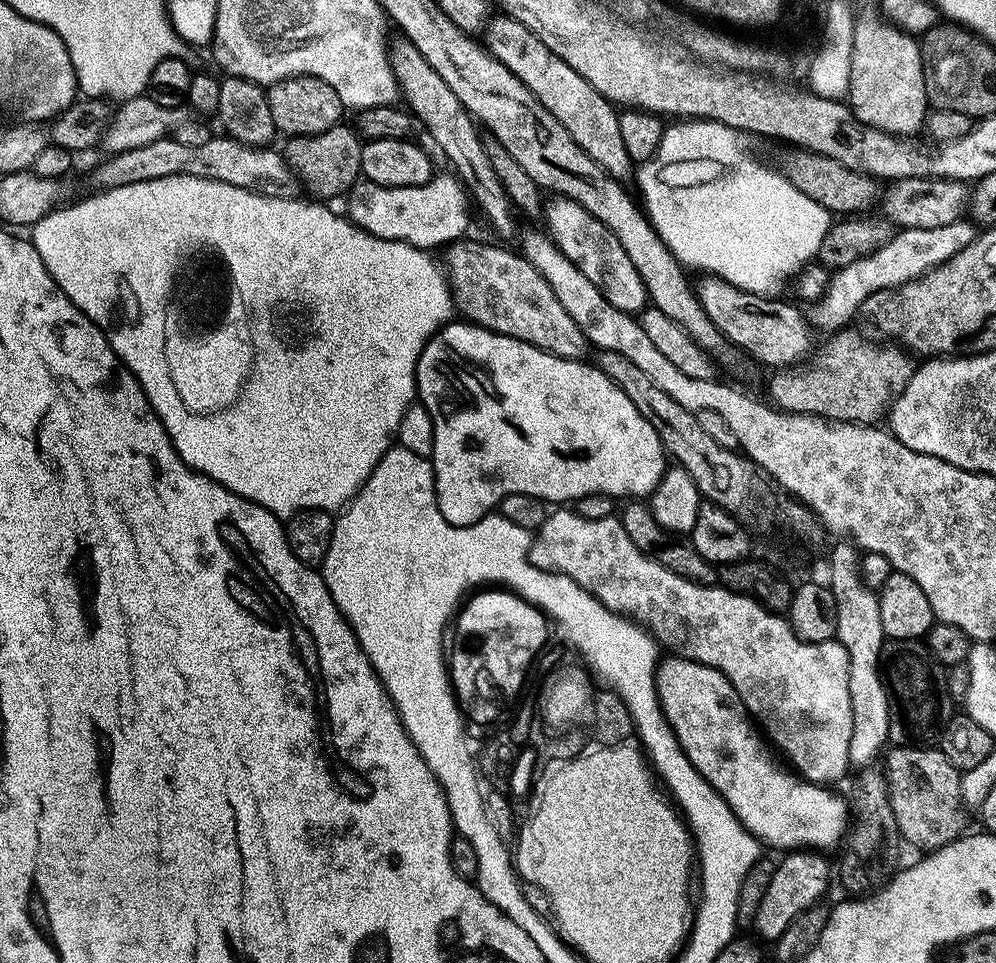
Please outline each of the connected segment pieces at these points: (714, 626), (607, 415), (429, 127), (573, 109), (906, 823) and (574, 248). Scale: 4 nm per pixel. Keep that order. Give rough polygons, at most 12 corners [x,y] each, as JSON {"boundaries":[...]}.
{"boundaries":[[[560,506],[528,561],[710,666],[803,779],[849,771],[850,662]],[[426,342],[442,518],[648,498],[666,453],[595,363]],[[409,40],[388,60],[403,103],[498,235],[517,217],[477,125]],[[522,22],[482,36],[496,58],[613,180],[634,161],[620,112]],[[939,747],[887,749],[896,831],[916,848],[960,839],[962,773]],[[549,195],[547,235],[618,310],[648,291],[622,242],[578,202]]]}

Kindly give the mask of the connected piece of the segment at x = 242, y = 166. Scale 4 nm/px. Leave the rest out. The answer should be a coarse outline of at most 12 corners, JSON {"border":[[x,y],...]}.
{"border":[[227,134],[117,152],[96,188],[193,176],[279,200],[302,185],[283,151]]}

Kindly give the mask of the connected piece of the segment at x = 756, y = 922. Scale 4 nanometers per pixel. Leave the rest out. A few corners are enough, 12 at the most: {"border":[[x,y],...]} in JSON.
{"border":[[792,850],[750,925],[776,941],[825,899],[827,855]]}

